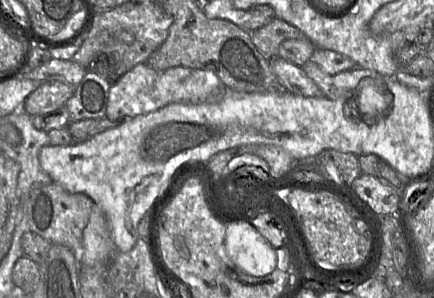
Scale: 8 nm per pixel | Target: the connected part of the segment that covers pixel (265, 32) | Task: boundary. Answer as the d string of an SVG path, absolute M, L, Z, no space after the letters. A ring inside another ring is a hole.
M277 17L251 32L251 35L254 45L267 59L277 57L278 48L283 41L304 37L298 28Z

